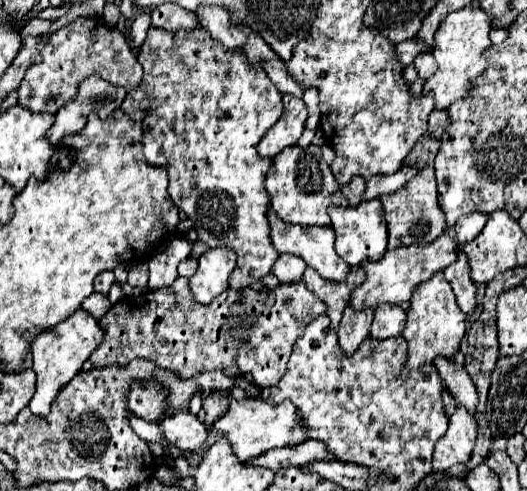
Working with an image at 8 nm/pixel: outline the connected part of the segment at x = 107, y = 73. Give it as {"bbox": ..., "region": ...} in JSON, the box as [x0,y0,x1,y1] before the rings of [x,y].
{"bbox":[18,18,142,112],"region":[[[78,18],[66,28],[48,34],[48,42],[42,44],[42,62],[28,68],[20,88],[18,104],[32,112],[56,112],[78,90],[78,84],[86,76],[100,76],[114,86],[122,86],[128,92],[142,84],[142,66],[134,52],[130,52],[126,36],[118,28],[110,28],[100,18]]]}

